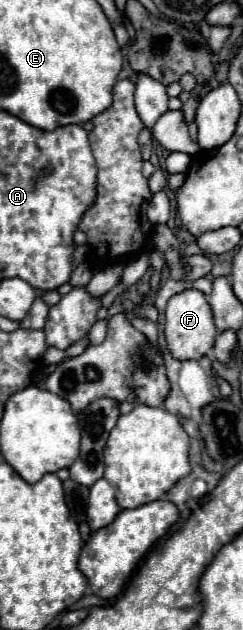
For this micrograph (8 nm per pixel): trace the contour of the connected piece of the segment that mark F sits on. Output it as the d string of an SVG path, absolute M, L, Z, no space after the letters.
M184 290L168 300L164 336L168 342L168 350L176 360L200 360L214 346L216 326L212 320L212 310L200 290Z

